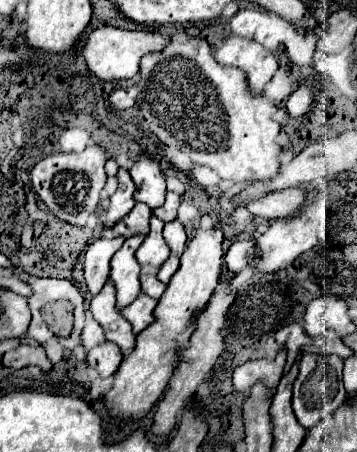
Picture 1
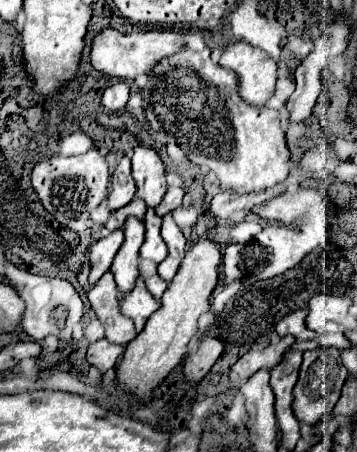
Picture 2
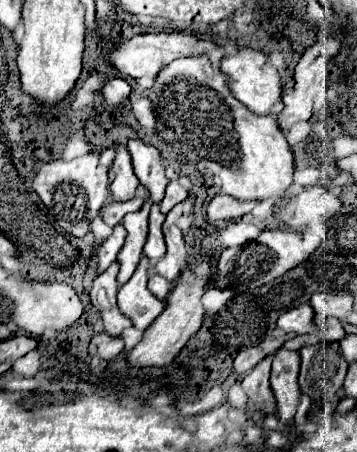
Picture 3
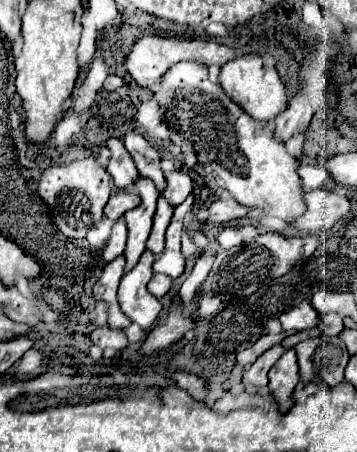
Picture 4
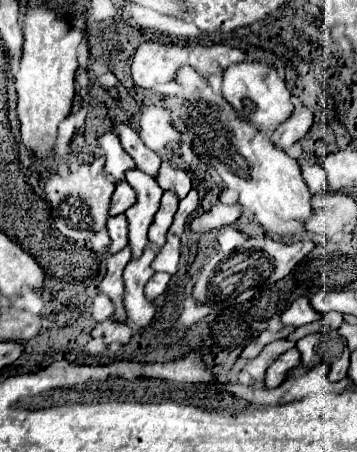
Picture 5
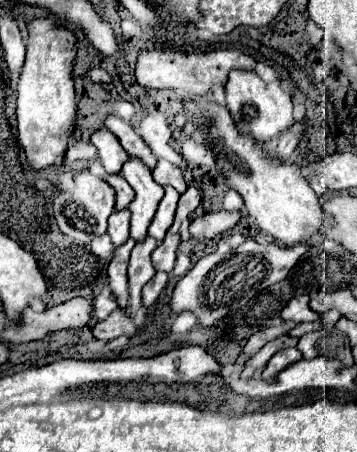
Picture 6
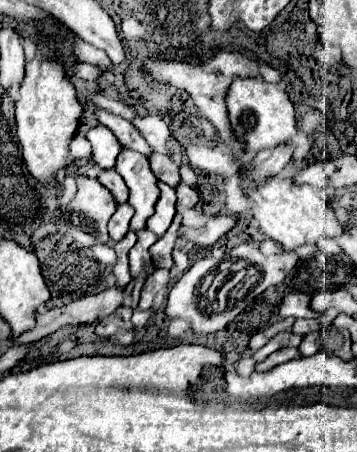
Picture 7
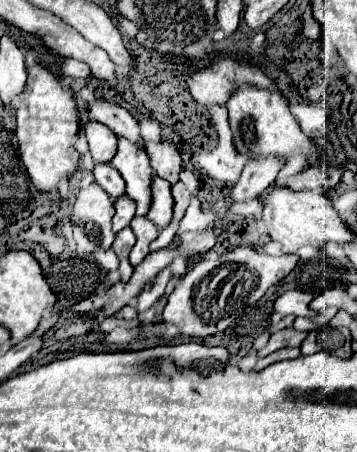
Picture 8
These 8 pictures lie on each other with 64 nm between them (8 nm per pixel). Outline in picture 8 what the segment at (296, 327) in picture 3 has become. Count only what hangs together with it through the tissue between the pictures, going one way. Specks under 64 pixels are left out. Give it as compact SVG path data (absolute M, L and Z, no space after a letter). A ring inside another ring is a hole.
M288 290L274 302L274 310L278 314L282 314L282 316L288 316L288 314L294 314L294 316L316 316L316 312L310 310L312 298L314 296L310 292Z

